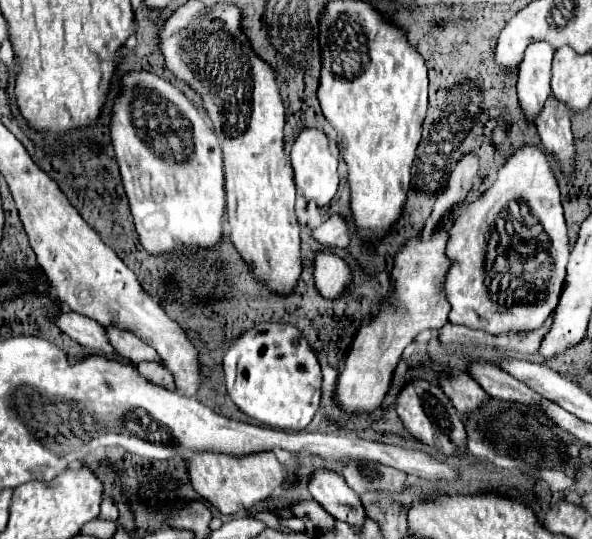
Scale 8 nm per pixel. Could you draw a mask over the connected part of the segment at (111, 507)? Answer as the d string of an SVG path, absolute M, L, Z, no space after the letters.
M109 497L103 499L99 519L103 519L103 521L117 521L117 503L113 499L109 499Z

